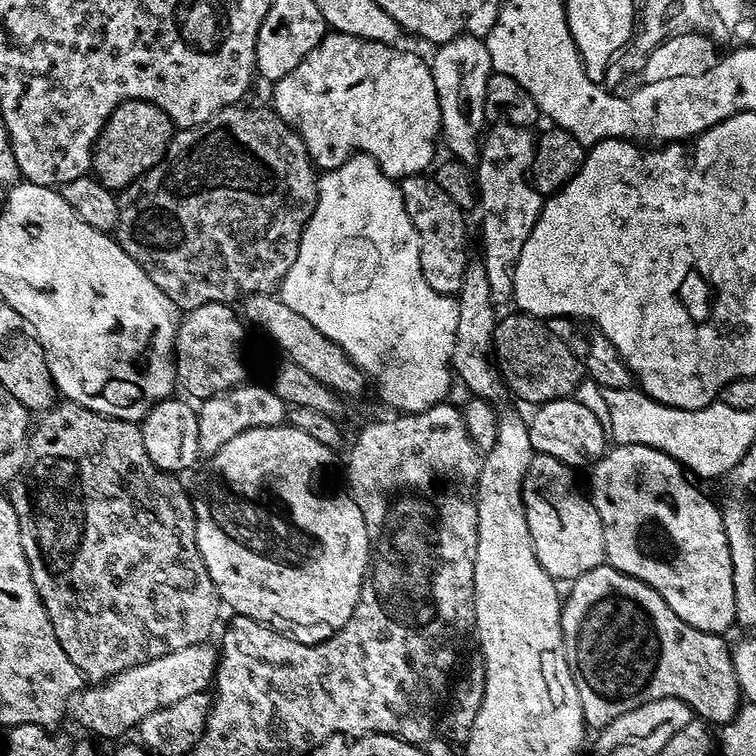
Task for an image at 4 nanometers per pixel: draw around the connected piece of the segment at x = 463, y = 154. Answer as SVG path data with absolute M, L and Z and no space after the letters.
M458 35L450 41L439 45L430 60L431 77L439 96L440 108L440 140L448 148L448 154L465 166L475 165L479 160L481 134L486 126L485 114L486 82L493 73L487 41L479 36Z

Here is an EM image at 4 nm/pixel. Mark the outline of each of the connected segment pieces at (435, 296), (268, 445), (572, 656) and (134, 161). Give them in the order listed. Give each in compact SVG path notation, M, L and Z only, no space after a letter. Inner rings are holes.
M365 152L355 153L349 156L345 164L342 164L337 168L327 169L327 171L325 171L323 175L319 177L318 187L316 189L316 208L312 211L312 217L308 219L308 225L304 227L304 233L300 239L298 258L294 258L294 266L290 266L290 270L286 274L286 278L283 282L281 282L278 289L278 295L282 302L286 302L286 306L290 306L290 310L294 310L297 314L302 314L302 318L306 318L306 322L310 322L310 326L314 326L319 330L319 332L324 334L326 338L333 340L333 342L348 355L349 360L354 361L354 363L356 363L356 365L358 365L358 367L364 371L365 377L367 377L371 383L373 380L373 382L380 387L381 398L384 399L390 407L396 408L392 410L395 410L400 414L405 412L421 412L422 410L426 410L435 404L445 403L445 401L449 399L448 387L450 387L451 384L454 384L454 373L450 365L452 363L452 355L454 354L454 334L458 334L458 306L456 305L456 301L453 299L453 297L444 296L440 292L430 290L430 286L426 286L426 278L422 278L422 266L420 265L420 243L418 242L418 232L414 230L414 226L410 222L410 216L406 214L406 206L402 202L402 194L400 193L399 183L397 183L393 177L387 176L385 172L383 172L378 166L378 162L374 162L374 158L372 156L368 156L365 154Z
M277 426L275 428L251 428L250 430L246 430L244 434L238 438L230 438L230 442L220 447L219 452L215 452L210 458L203 461L204 469L202 469L202 464L199 471L195 473L195 475L197 474L196 485L191 485L190 495L192 497L192 505L194 506L194 518L196 519L196 545L202 554L202 562L206 562L206 570L214 582L217 594L227 607L229 604L229 606L233 608L231 611L235 613L235 615L249 616L250 618L254 618L261 622L271 621L273 619L271 616L277 616L278 619L289 620L292 624L325 624L325 626L328 627L328 630L335 630L337 628L342 628L345 622L354 614L356 598L360 595L366 575L366 537L364 534L364 519L362 518L362 510L356 508L356 503L349 497L347 491L340 490L340 492L331 492L331 490L324 485L327 480L332 480L336 476L335 470L332 469L333 454L333 449L323 448L321 444L316 444L314 438L302 434L302 430L294 430L287 426Z
M601 566L590 570L586 574L582 574L577 580L571 581L569 588L572 589L566 592L560 609L562 642L566 650L566 662L570 666L570 674L574 678L574 686L578 686L578 698L582 702L584 722L589 729L599 730L605 728L614 718L626 714L626 710L634 710L651 700L668 698L670 696L677 696L679 700L686 702L692 707L693 713L700 720L712 726L723 726L736 717L736 713L742 707L742 697L740 695L740 687L738 686L738 678L734 674L730 644L724 641L725 637L723 635L715 632L703 632L686 622L682 622L682 618L678 618L678 614L674 614L674 610L670 610L670 606L665 602L664 598L659 596L649 584L633 576L627 576L626 573L620 572L617 568L611 566Z
M126 100L110 114L92 149L92 172L102 186L123 190L164 159L174 135L172 119L145 100Z

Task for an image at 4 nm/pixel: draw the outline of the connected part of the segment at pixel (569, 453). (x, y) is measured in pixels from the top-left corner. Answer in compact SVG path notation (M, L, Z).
M577 398L551 400L539 405L536 412L528 420L528 433L533 453L558 458L558 462L567 464L573 470L587 469L606 451L606 424L596 417L596 412L588 404L583 404Z

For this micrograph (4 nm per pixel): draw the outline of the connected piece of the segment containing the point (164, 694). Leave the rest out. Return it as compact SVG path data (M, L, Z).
M193 642L190 646L155 656L153 659L128 667L109 680L83 689L72 706L72 715L79 724L106 738L122 735L130 728L135 729L142 718L148 717L156 709L178 702L187 695L207 691L215 679L219 651L210 642Z

